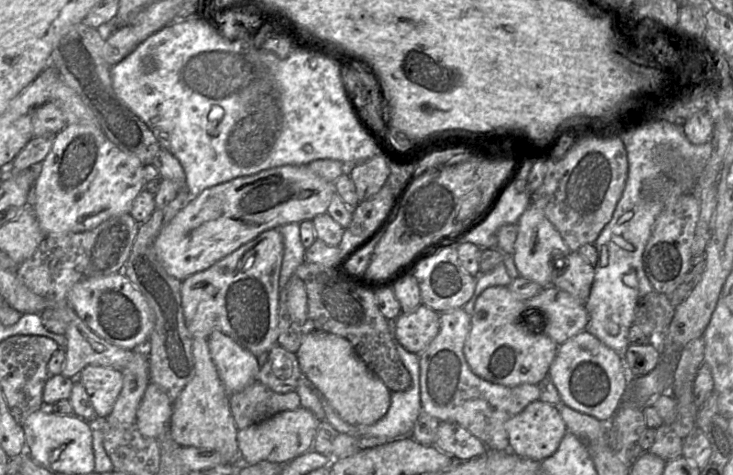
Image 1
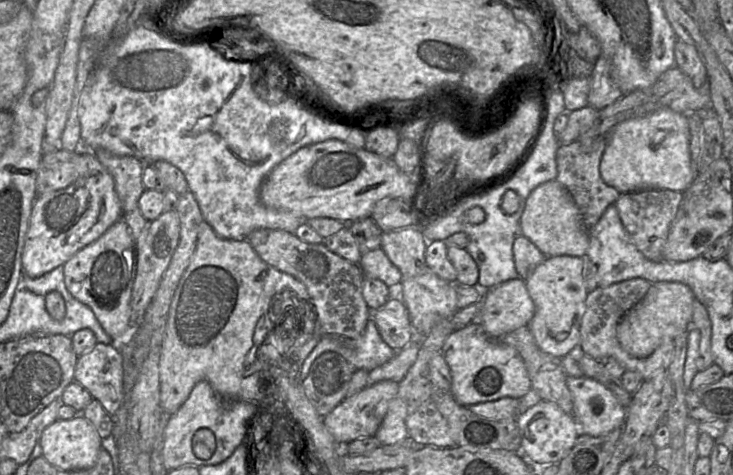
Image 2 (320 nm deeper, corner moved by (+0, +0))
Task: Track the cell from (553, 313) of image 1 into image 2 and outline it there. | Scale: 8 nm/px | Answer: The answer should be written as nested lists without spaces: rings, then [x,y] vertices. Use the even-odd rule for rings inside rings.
[[[518,277],[484,290],[484,305],[477,320],[492,337],[528,326],[535,314],[525,280]]]

